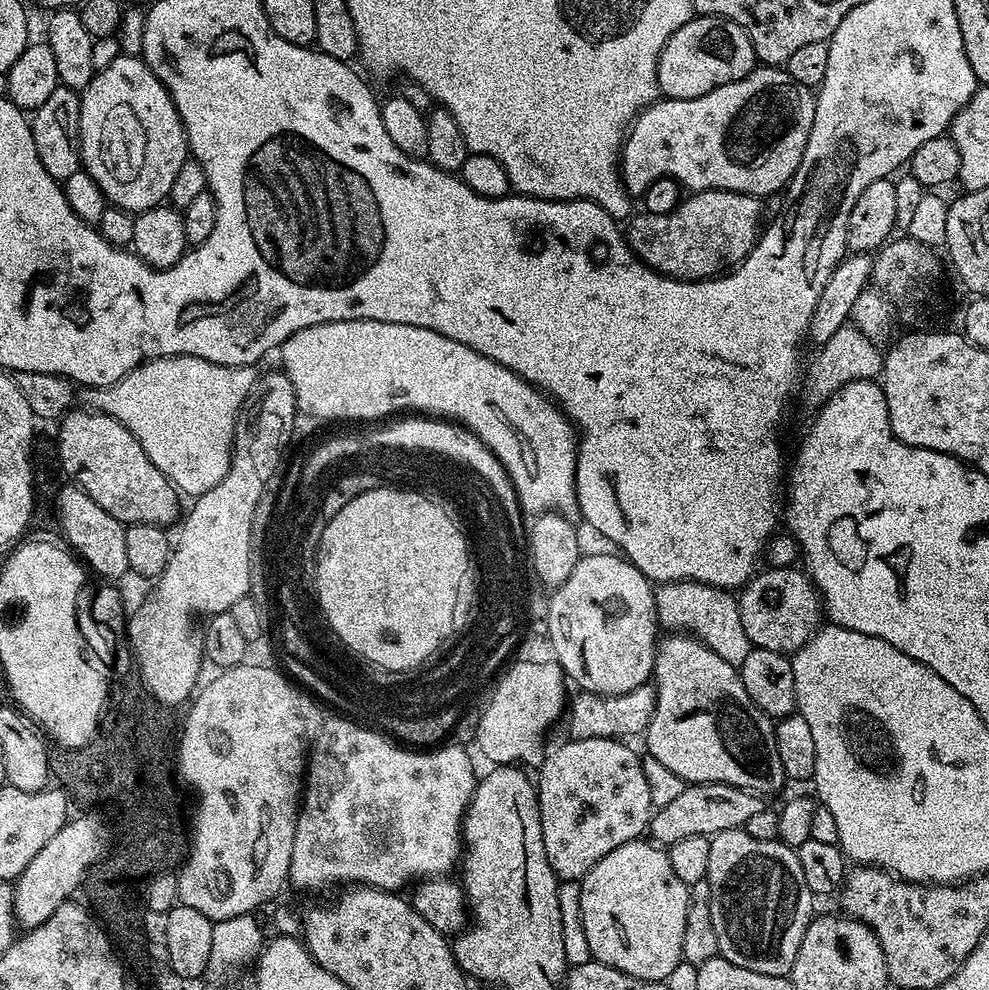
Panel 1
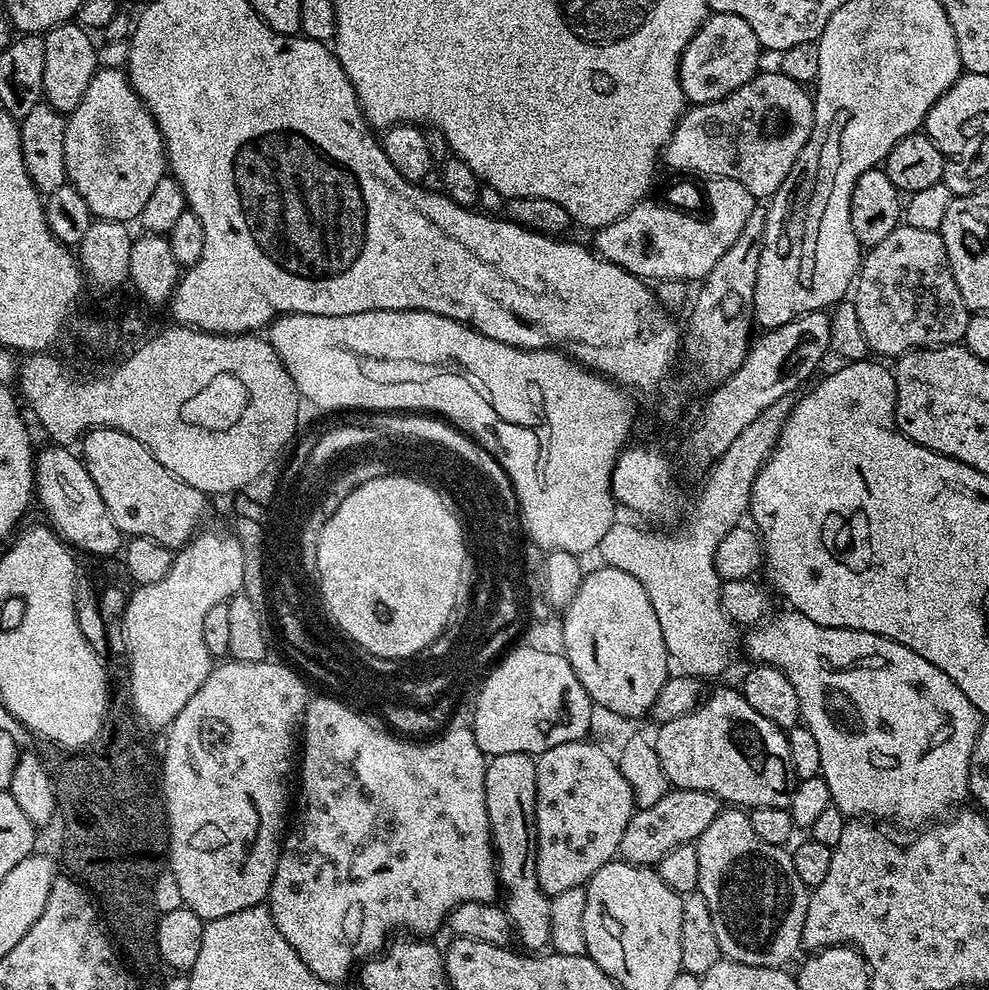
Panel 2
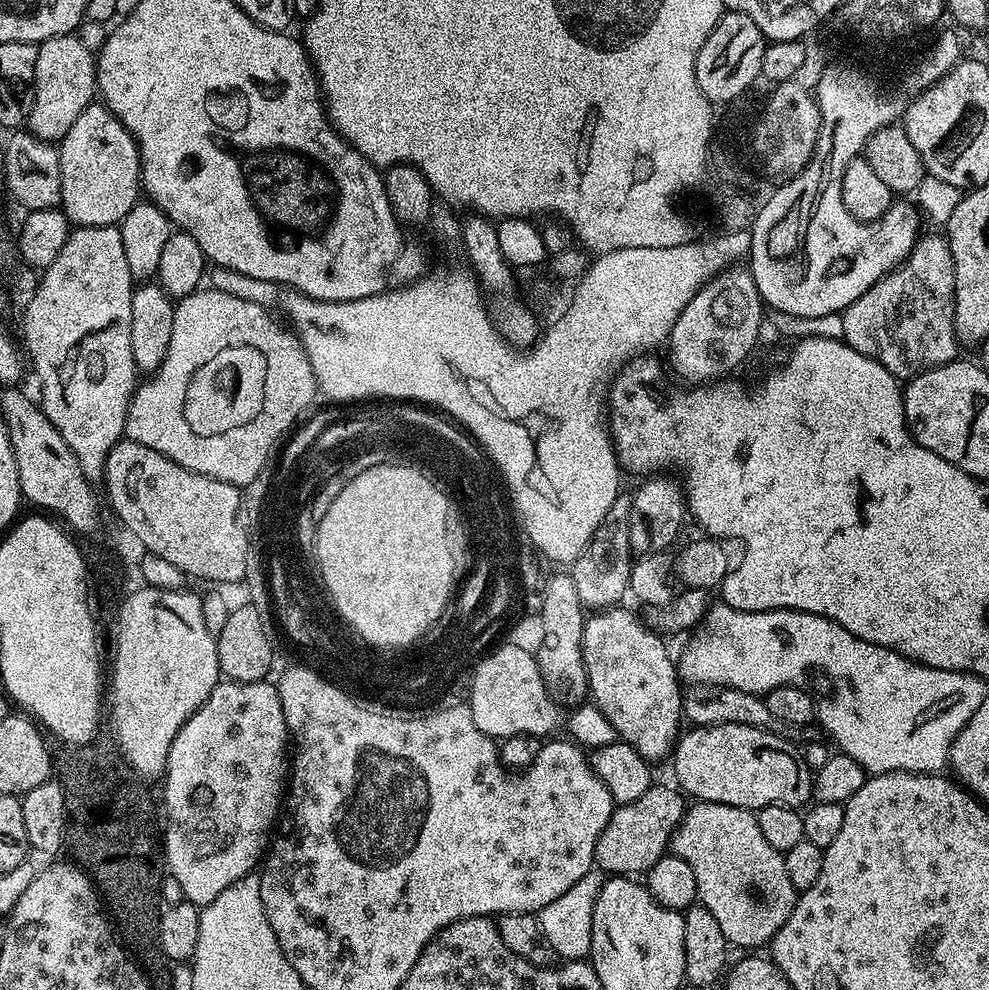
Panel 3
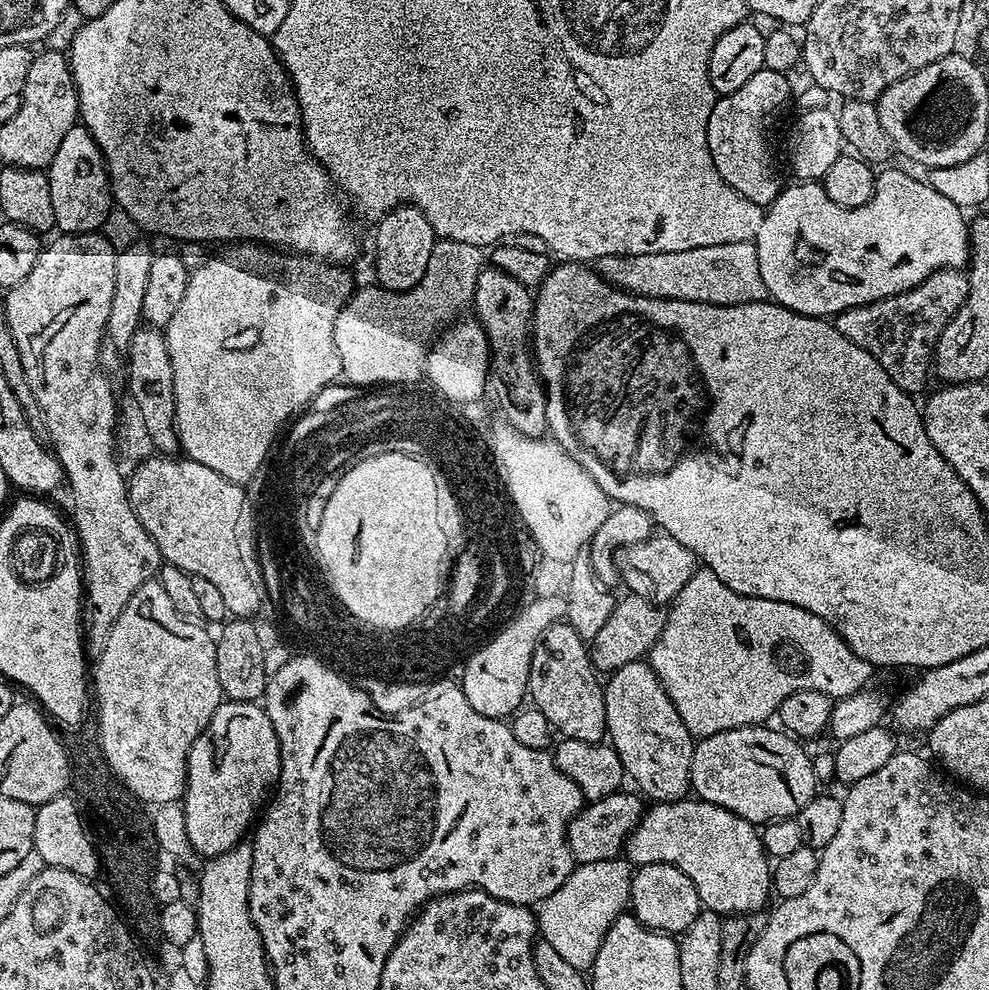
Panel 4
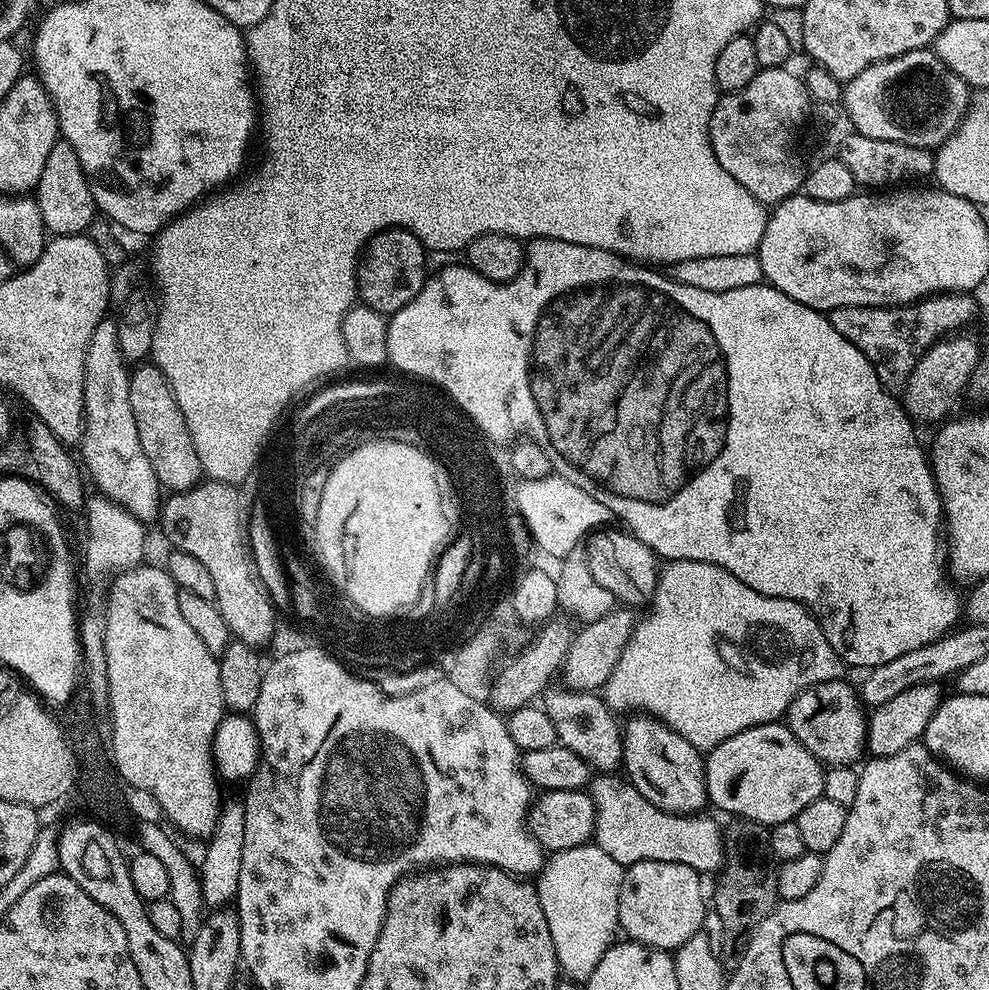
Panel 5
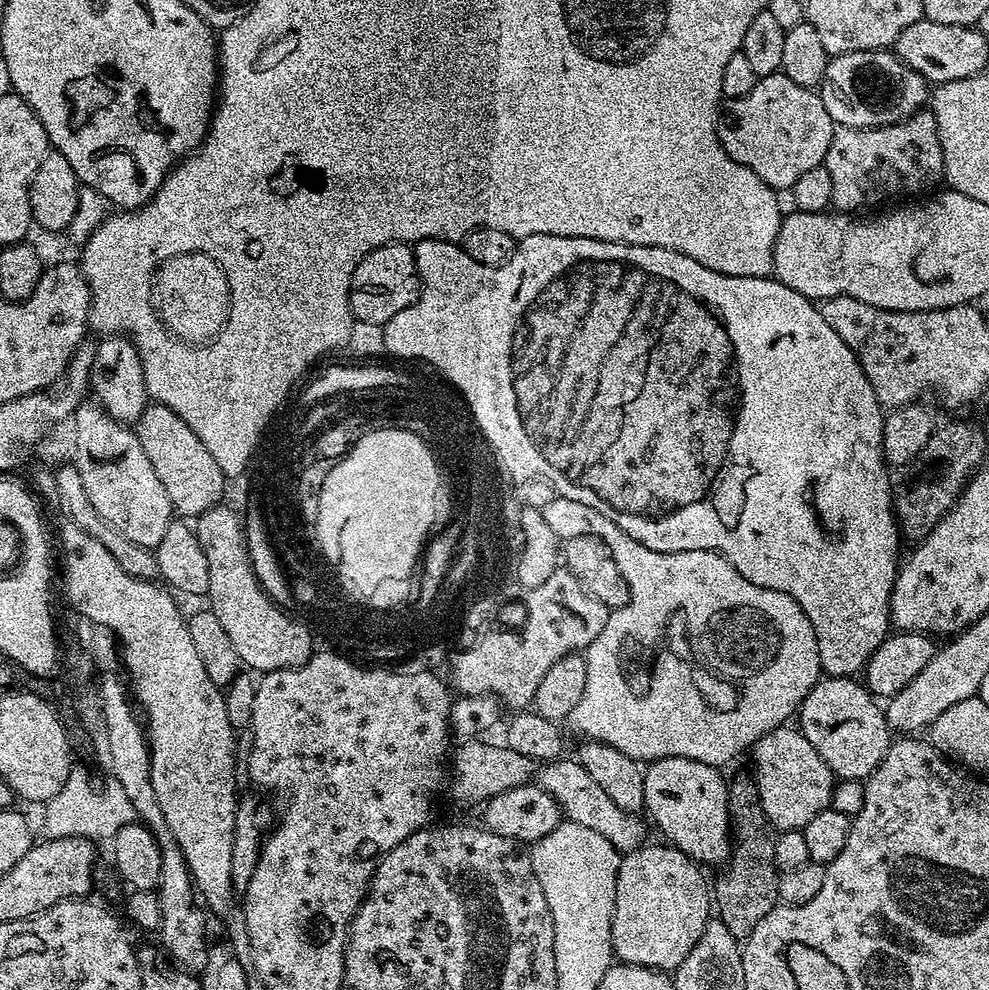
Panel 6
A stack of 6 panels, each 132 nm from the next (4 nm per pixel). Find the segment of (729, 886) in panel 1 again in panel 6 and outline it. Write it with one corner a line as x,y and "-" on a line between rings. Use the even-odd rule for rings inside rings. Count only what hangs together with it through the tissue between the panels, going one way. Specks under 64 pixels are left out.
561,758
539,765
534,776
535,783
540,785
546,794
558,802
564,820
578,822
578,826
590,826
590,830
598,830
606,842
610,842
617,852
627,854
645,843
644,824
641,817
634,812
624,812
599,788
598,782
586,774
586,770
575,758

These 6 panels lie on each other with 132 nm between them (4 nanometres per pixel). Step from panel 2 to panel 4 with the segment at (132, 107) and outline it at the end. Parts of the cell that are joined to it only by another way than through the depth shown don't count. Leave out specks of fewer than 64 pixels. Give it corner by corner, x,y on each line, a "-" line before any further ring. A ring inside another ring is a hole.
77,126
66,133
46,175
50,182
50,202
54,205
54,222
61,233
79,234
103,229
104,219
108,211
113,211
114,201
104,156
87,128

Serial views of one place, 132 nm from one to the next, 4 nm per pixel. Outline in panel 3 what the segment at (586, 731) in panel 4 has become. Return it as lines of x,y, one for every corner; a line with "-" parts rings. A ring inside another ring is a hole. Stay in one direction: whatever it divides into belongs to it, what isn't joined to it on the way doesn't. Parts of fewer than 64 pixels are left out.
560,570
557,576
547,578
543,585
544,597
538,613
543,623
542,648
535,654
538,670
545,682
548,695
560,706
579,706
589,699
588,675
584,665
584,622
586,609
578,598
574,578
-
548,582
548,585
547,585

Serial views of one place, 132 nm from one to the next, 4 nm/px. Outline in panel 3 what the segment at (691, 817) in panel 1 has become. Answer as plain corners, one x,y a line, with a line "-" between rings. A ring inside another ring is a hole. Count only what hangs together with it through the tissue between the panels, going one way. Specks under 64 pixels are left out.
656,782
646,790
646,794
642,794
642,798
613,807
610,822
606,822
606,830
602,830
596,847
594,864
599,871
612,876
636,874
632,872
647,874
654,862
666,855
686,811
685,797
672,788

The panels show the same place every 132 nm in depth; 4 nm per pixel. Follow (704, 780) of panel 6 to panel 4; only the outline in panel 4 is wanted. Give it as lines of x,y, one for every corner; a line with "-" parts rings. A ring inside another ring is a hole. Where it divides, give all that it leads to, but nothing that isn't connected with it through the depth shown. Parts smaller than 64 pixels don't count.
635,660
611,673
604,684
604,701
607,735
612,749
622,758
627,779
633,780
649,801
685,799
692,786
694,737
686,730
686,722
682,722
651,664

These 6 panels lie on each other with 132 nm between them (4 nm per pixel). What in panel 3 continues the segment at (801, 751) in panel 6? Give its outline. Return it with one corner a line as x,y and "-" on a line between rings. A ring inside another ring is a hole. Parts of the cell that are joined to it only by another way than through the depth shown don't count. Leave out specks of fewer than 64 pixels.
692,726
677,739
670,765
679,791
692,795
693,801
753,810
771,804
799,809
800,804
812,800
813,773
804,764
803,755
792,748
793,741
754,726

